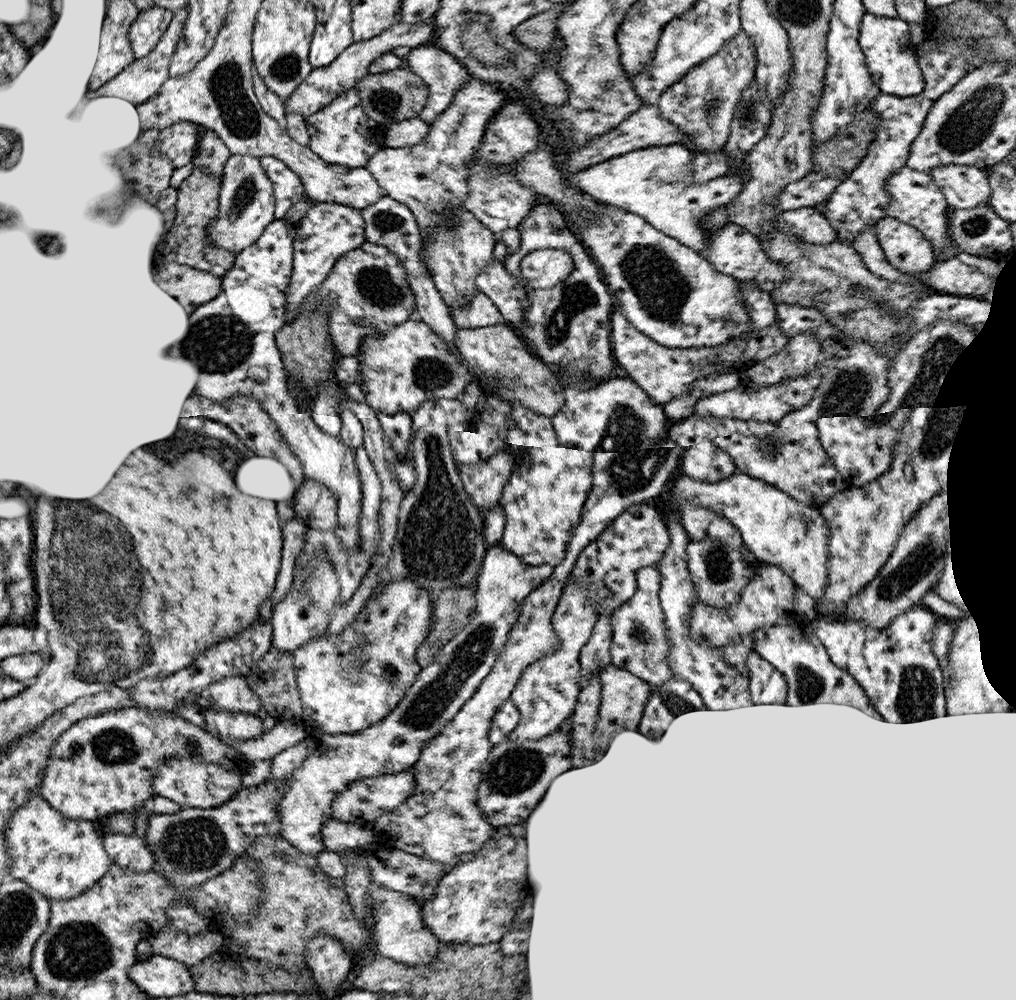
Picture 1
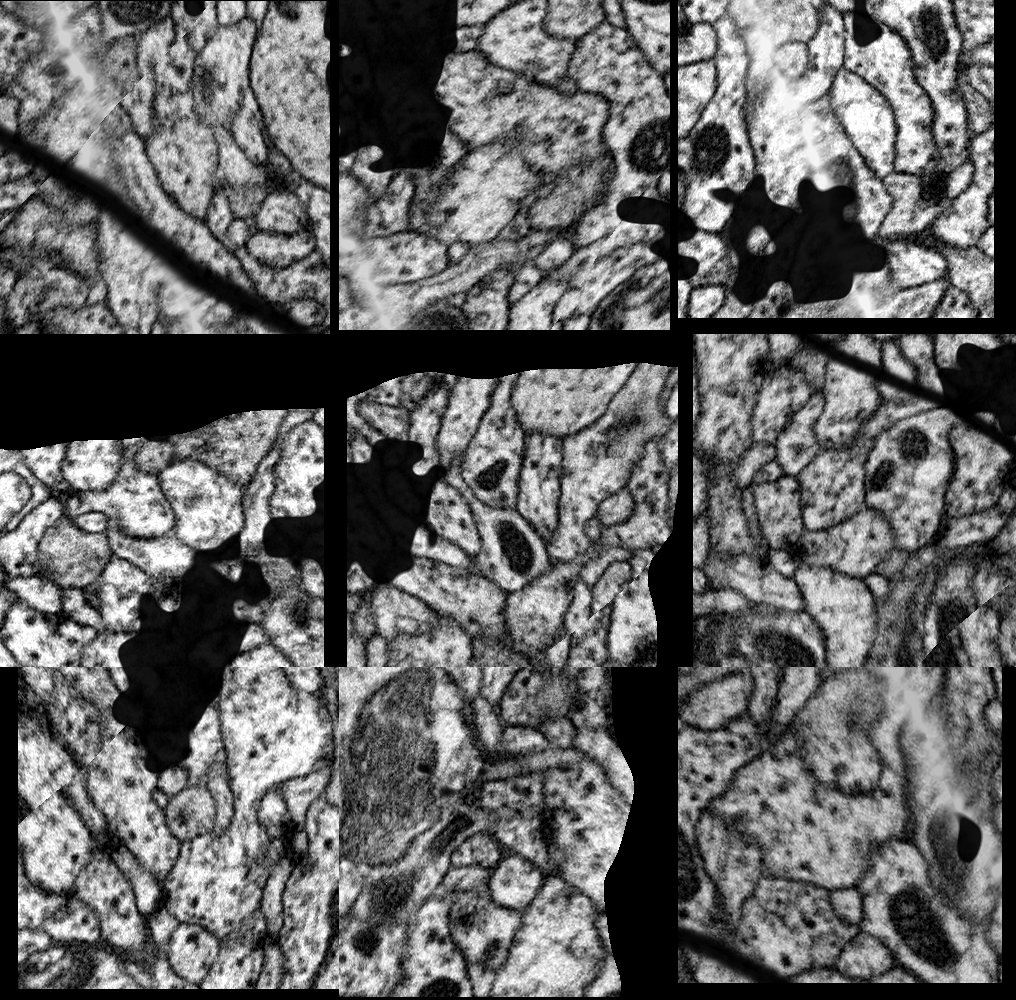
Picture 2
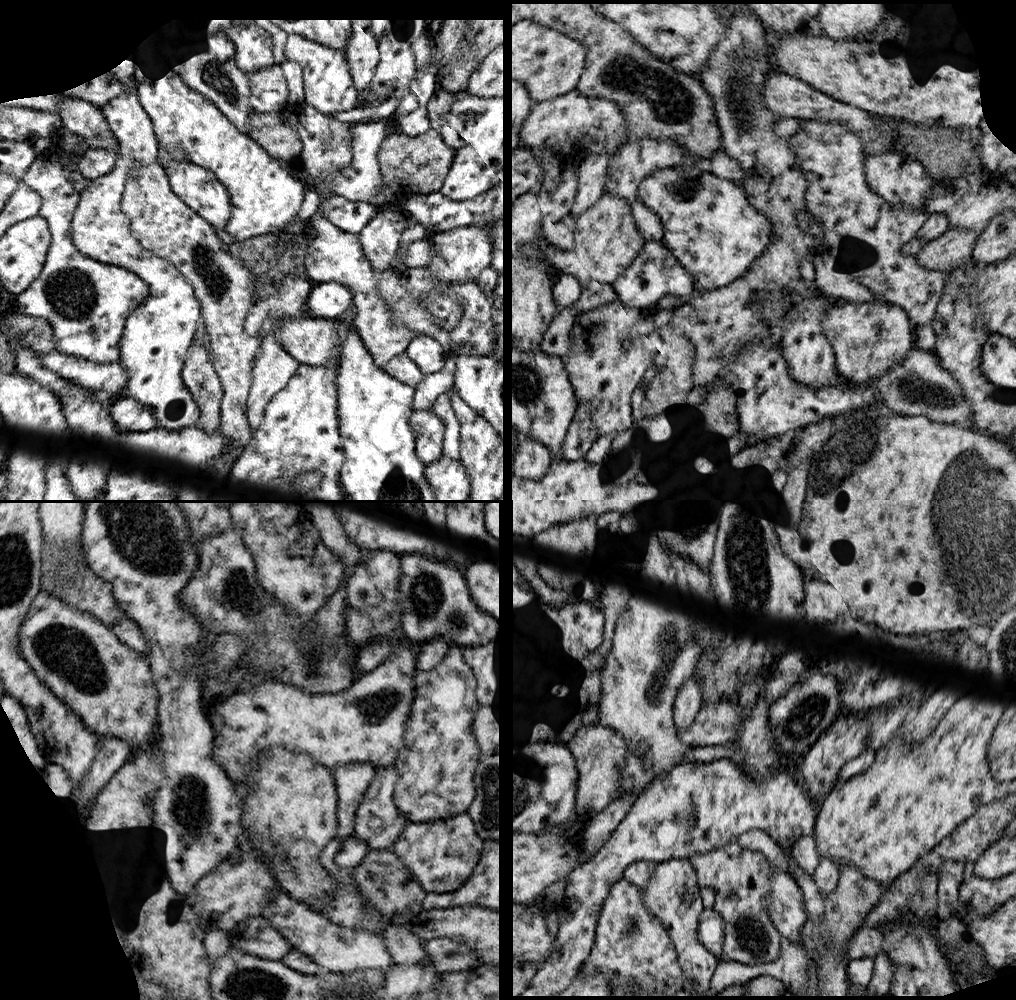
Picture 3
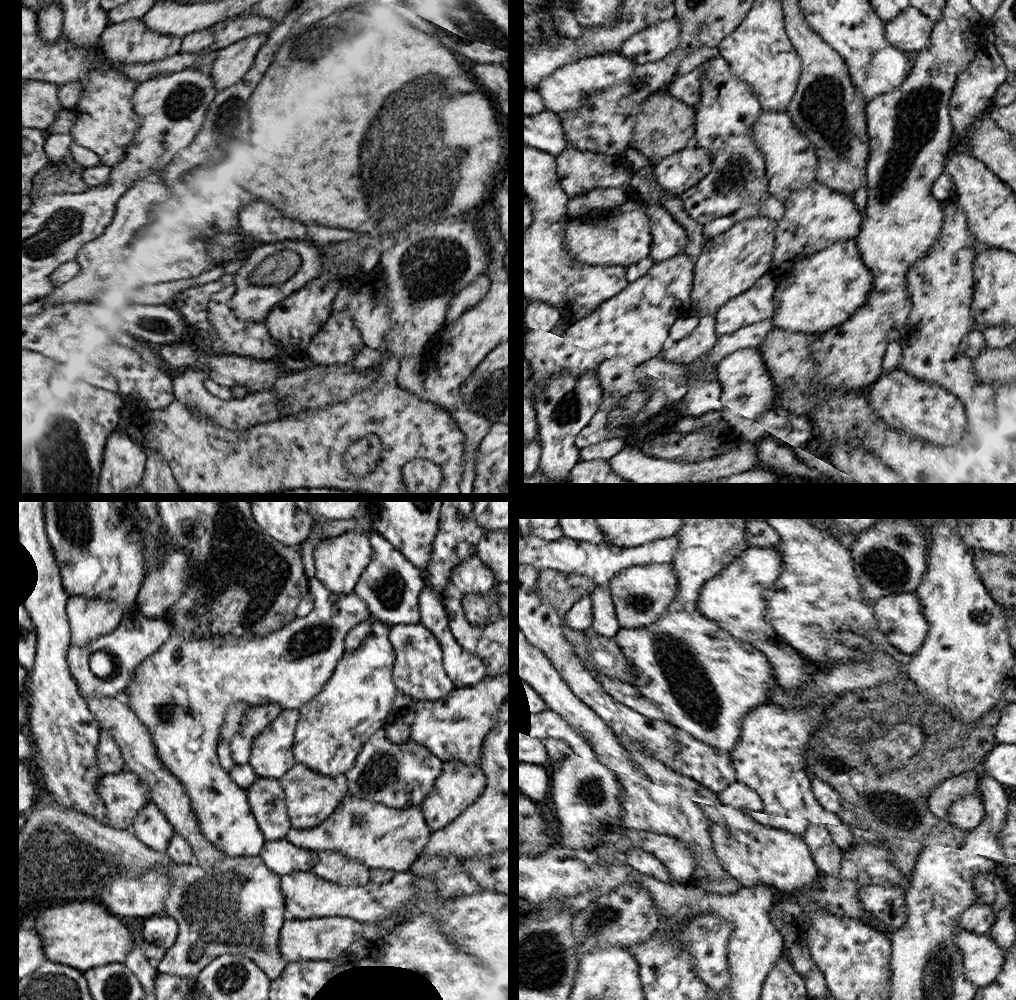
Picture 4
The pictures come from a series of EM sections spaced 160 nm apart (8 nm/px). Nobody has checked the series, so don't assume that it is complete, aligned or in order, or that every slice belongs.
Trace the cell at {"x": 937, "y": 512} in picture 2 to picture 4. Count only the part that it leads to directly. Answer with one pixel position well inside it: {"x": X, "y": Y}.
{"x": 402, "y": 775}

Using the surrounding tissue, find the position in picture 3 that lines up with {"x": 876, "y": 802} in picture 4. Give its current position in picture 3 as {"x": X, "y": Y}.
{"x": 252, "y": 373}

